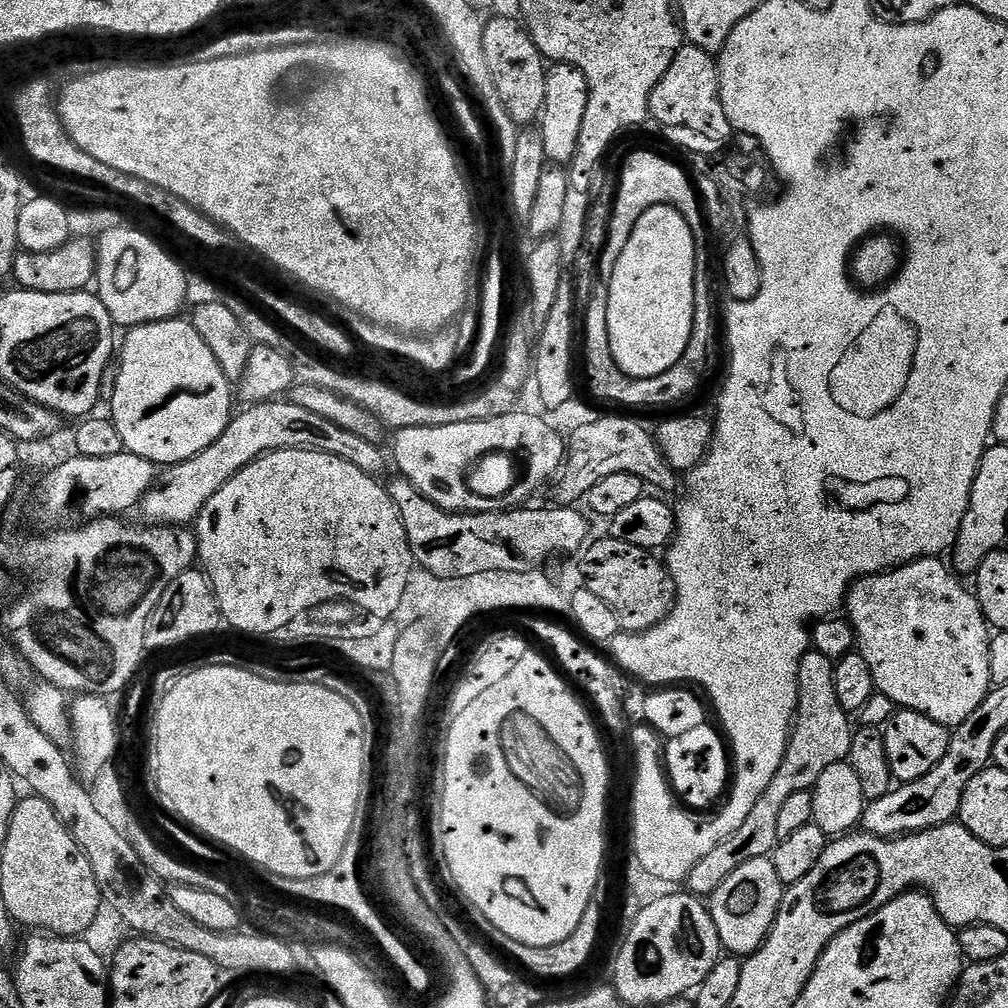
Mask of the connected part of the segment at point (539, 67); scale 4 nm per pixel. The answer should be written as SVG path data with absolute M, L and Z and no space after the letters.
M508 16L492 21L489 19L484 25L482 50L486 54L486 66L490 66L492 71L500 101L506 106L512 121L517 126L535 125L544 111L548 68L528 29L519 19L511 20Z

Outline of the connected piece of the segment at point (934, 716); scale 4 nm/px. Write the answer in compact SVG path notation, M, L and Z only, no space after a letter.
M943 559L911 560L909 564L903 564L900 568L893 568L891 572L879 572L873 576L866 576L862 580L857 580L852 585L846 601L846 616L847 619L851 620L852 628L856 632L856 648L860 656L866 658L866 663L870 665L870 674L874 674L877 692L886 694L886 698L890 698L901 709L926 714L926 718L943 724L949 730L955 730L962 722L966 722L966 718L970 718L970 714L974 714L974 710L978 710L978 706L982 706L982 702L994 687L990 678L990 642L992 641L990 625L988 619L982 614L975 595L969 589L967 592L960 585L959 579L961 580L961 577Z

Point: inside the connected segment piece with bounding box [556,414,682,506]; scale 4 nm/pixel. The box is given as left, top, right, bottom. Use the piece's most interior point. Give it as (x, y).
(613, 444)

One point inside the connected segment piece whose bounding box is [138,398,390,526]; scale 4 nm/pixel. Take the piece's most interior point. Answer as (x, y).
(181, 491)

